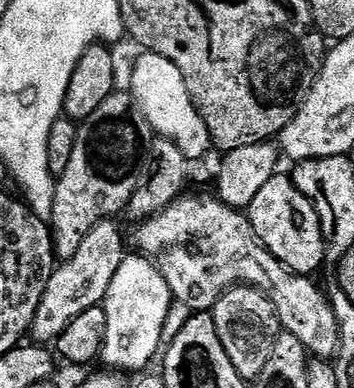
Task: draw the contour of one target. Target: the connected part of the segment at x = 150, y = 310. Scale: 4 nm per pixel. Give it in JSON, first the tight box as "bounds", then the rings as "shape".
{"bounds":[101,255,172,371],"shape":[[[141,255],[123,256],[120,271],[112,279],[112,287],[108,287],[104,308],[108,315],[108,331],[104,335],[101,364],[110,371],[127,371],[126,369],[142,369],[154,356],[159,356],[163,348],[161,333],[164,331],[165,320],[168,319],[169,309],[172,304],[170,288],[164,283],[164,275],[155,267],[153,261]]]}

